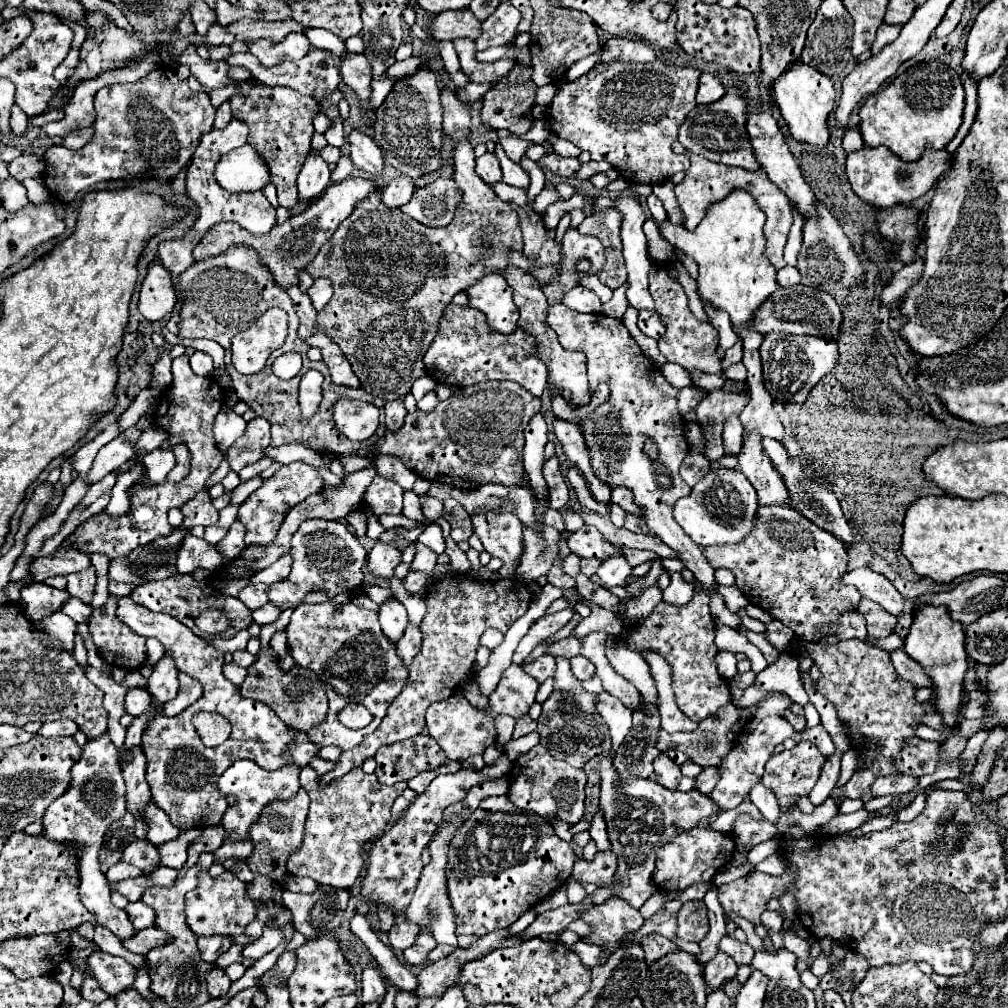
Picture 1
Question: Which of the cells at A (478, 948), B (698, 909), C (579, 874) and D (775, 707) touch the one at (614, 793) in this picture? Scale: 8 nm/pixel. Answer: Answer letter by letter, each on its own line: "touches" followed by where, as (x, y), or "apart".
A: touches (503, 940)
B: apart
C: touches (615, 869)
D: touches (713, 801)

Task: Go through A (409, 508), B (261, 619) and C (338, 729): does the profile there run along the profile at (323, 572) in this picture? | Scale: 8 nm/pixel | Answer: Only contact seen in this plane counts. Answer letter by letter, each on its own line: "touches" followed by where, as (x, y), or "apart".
A: apart
B: touches (275, 605)
C: touches (335, 607)

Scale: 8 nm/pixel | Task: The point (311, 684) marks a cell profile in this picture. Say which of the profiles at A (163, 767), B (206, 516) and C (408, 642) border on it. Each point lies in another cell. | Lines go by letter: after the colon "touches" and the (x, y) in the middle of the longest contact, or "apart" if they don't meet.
A: touches (271, 710)
B: apart
C: apart

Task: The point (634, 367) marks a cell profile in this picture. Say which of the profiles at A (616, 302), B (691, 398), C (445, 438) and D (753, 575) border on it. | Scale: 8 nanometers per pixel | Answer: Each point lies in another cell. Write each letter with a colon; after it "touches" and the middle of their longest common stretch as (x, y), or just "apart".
A: touches (611, 316)
B: touches (678, 407)
C: apart
D: touches (707, 559)

